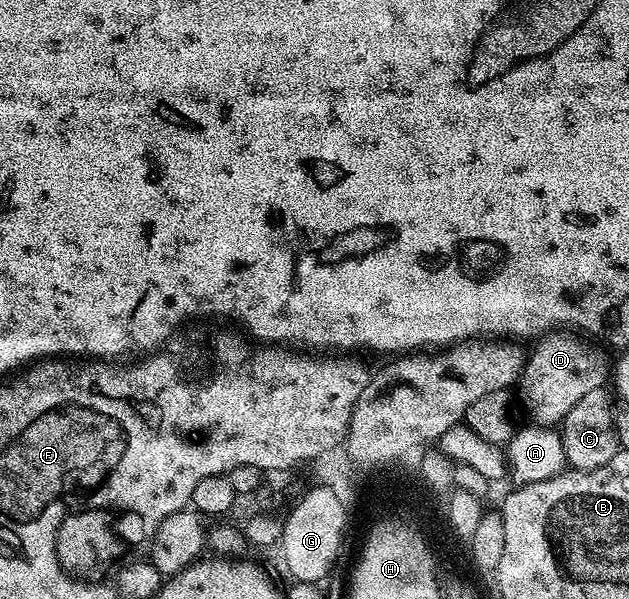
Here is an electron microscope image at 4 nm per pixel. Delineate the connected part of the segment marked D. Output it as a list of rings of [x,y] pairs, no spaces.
[[[550,332],[534,345],[538,346],[533,351],[528,351],[519,386],[525,389],[534,423],[560,424],[587,392],[602,389],[610,381],[611,358],[609,362],[608,356],[593,342],[596,341],[577,332]]]

